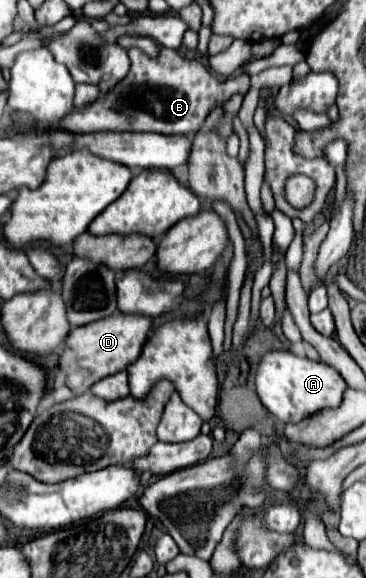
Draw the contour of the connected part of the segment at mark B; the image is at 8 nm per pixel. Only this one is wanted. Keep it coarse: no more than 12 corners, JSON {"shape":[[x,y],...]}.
{"shape":[[130,48],[114,90],[58,126],[194,136],[250,76]]}

